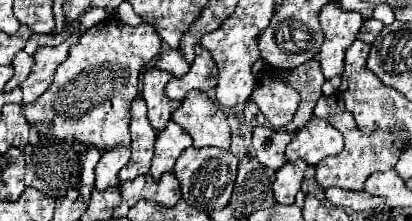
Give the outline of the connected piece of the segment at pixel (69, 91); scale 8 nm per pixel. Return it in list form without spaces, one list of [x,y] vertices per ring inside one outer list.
[[[107,19],[91,29],[87,29],[79,41],[69,49],[69,57],[57,67],[53,83],[49,89],[25,105],[25,117],[31,125],[37,125],[39,133],[55,139],[79,139],[85,147],[115,147],[115,143],[131,143],[129,135],[129,103],[139,93],[139,73],[141,69],[161,51],[161,37],[149,23],[141,23],[139,27],[131,27],[119,23],[117,19]]]

